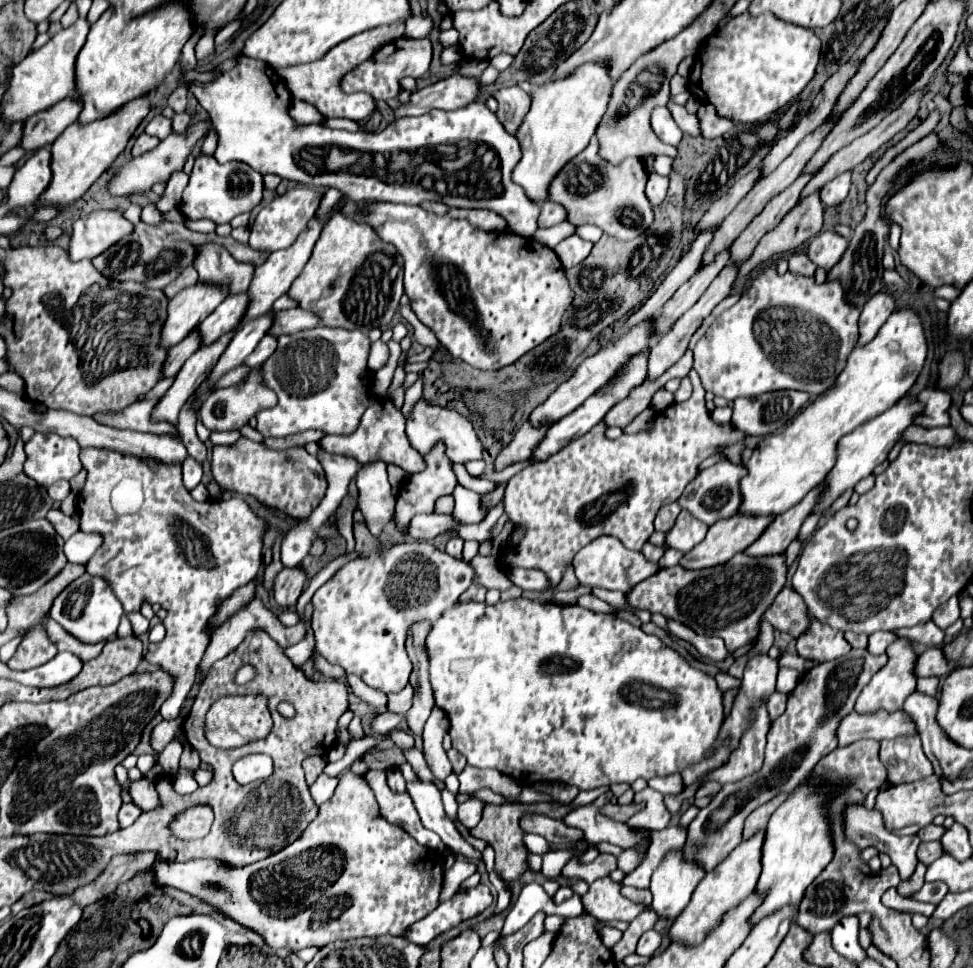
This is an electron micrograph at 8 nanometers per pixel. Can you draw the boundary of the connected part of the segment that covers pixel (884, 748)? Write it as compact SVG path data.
M911 736L907 740L903 738L883 740L879 756L883 764L887 766L891 784L913 782L913 780L927 778L933 774L931 762L921 750L919 736Z

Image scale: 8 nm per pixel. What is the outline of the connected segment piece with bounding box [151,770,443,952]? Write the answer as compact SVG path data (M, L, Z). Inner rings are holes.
M347 770L339 778L339 786L337 786L333 798L319 806L319 816L305 828L301 838L297 838L293 844L289 844L287 848L283 848L277 854L271 854L269 858L265 858L261 862L255 862L251 866L241 866L241 868L231 868L231 866L223 864L221 860L191 860L191 862L185 862L185 864L179 864L179 862L155 862L151 868L153 868L155 880L159 884L175 886L175 888L179 888L183 892L189 892L189 894L205 900L213 908L223 910L225 914L229 914L229 918L233 918L241 926L245 926L245 928L257 932L259 936L263 936L267 946L271 946L273 950L297 952L297 950L307 948L307 946L321 948L321 946L327 946L327 944L337 942L337 940L353 940L353 938L365 938L365 936L377 938L377 936L385 936L385 934L405 936L405 932L409 930L411 924L415 924L417 920L427 916L439 904L439 892L441 892L441 880L443 880L443 858L427 858L427 856L429 856L427 848L419 848L419 844L415 844L415 840L407 832L403 832L399 826L389 824L387 820L383 820L383 816L379 814L379 806L375 802L373 790L365 782L365 778L353 774L351 770Z

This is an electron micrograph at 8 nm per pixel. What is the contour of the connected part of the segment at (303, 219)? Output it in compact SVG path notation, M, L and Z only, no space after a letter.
M291 188L285 194L277 196L271 204L267 204L255 218L251 226L251 236L249 236L249 246L259 248L265 252L275 252L281 248L289 248L295 242L295 236L305 228L307 220L317 212L319 202L323 198L323 192L313 190L313 188Z

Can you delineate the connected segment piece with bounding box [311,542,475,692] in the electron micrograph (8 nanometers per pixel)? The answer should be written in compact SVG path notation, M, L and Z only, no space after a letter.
M429 542L395 544L369 558L355 558L337 570L313 596L315 610L311 626L315 632L315 650L329 664L337 664L347 674L359 676L367 686L381 692L399 692L407 686L411 674L411 660L405 652L407 626L423 618L433 622L443 608L449 608L473 584L473 576L475 572L471 564L437 550Z

